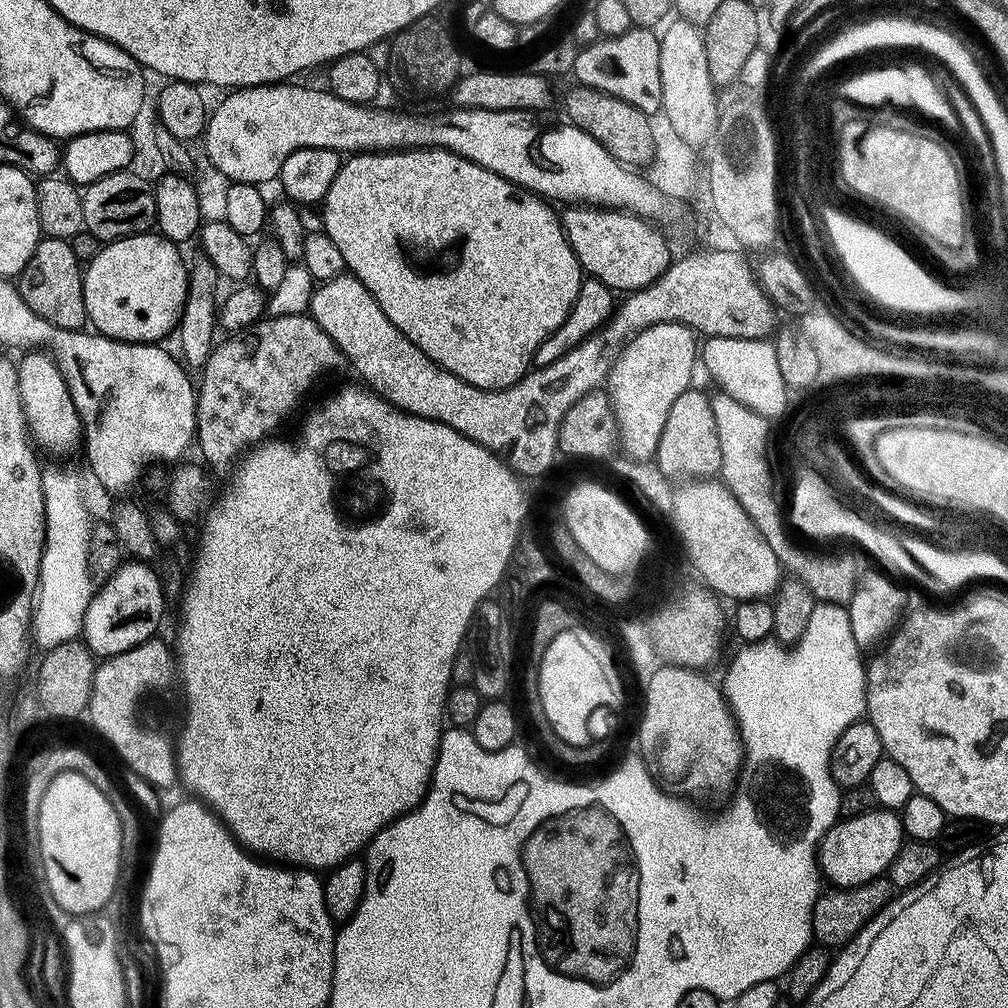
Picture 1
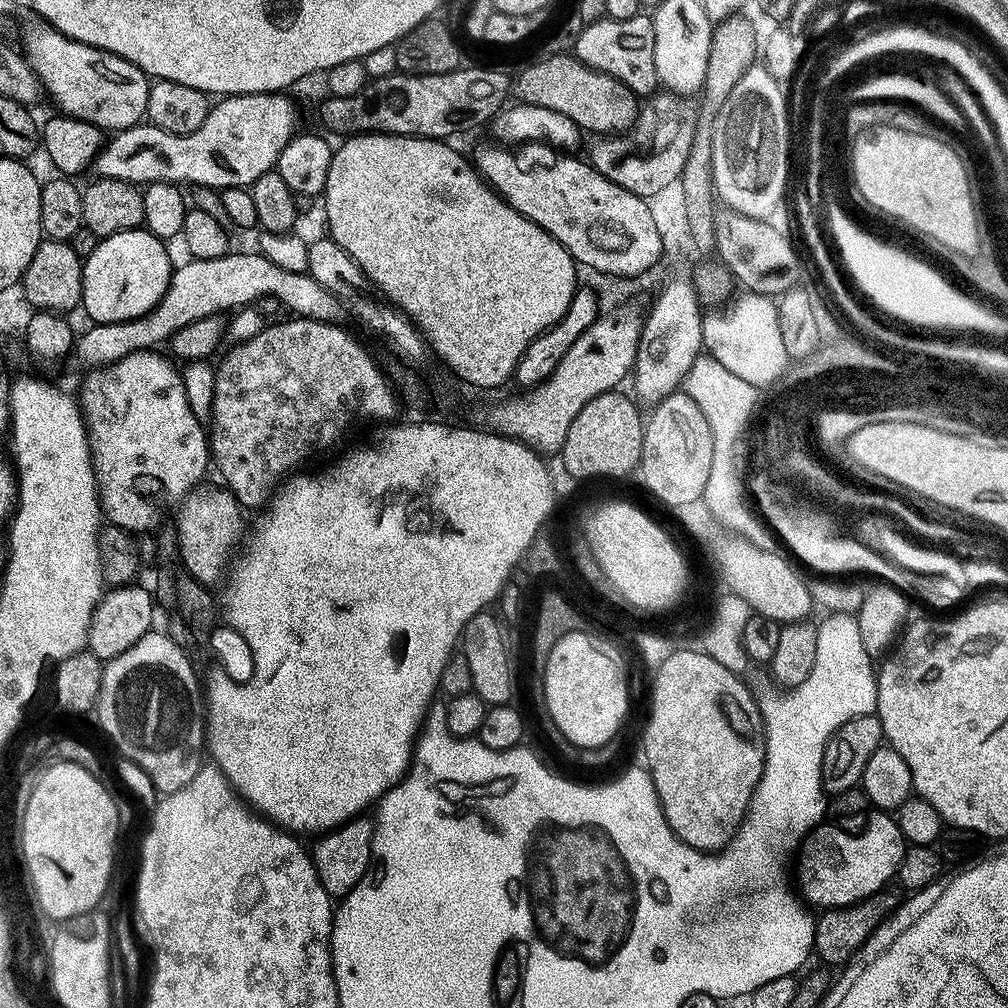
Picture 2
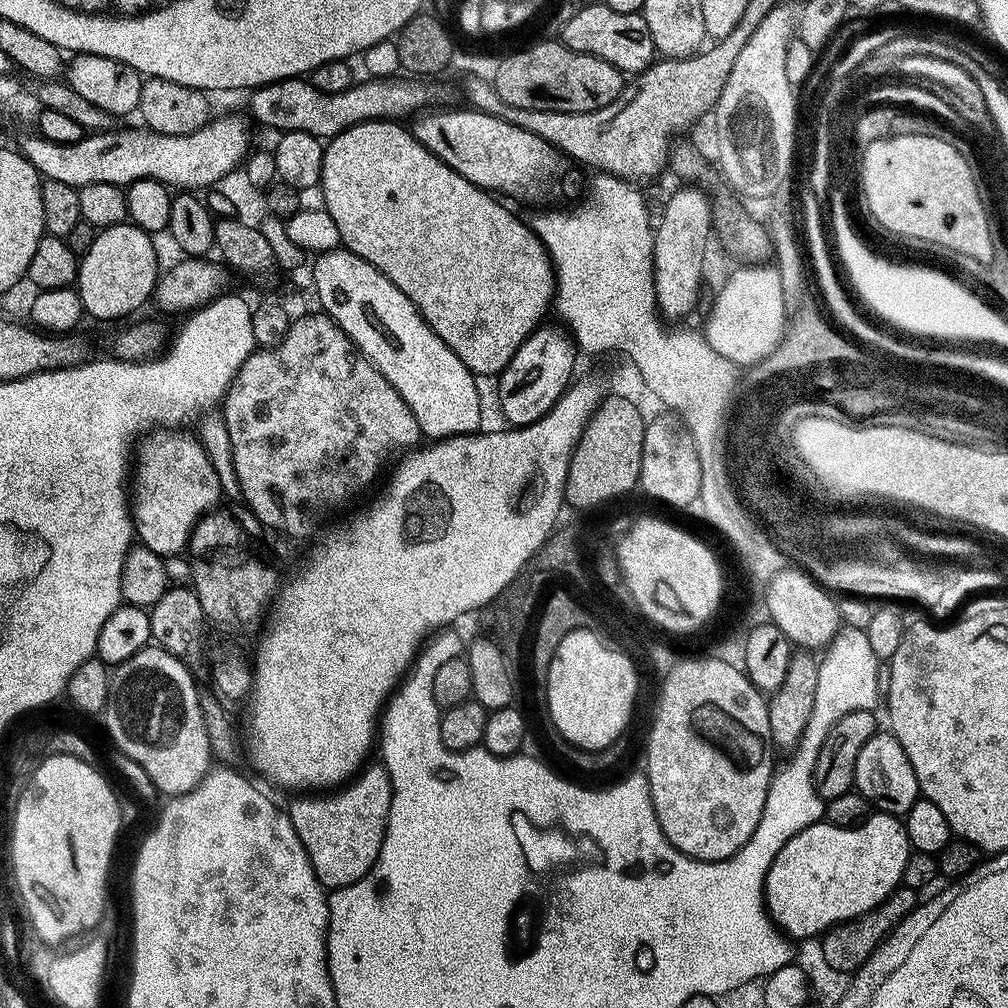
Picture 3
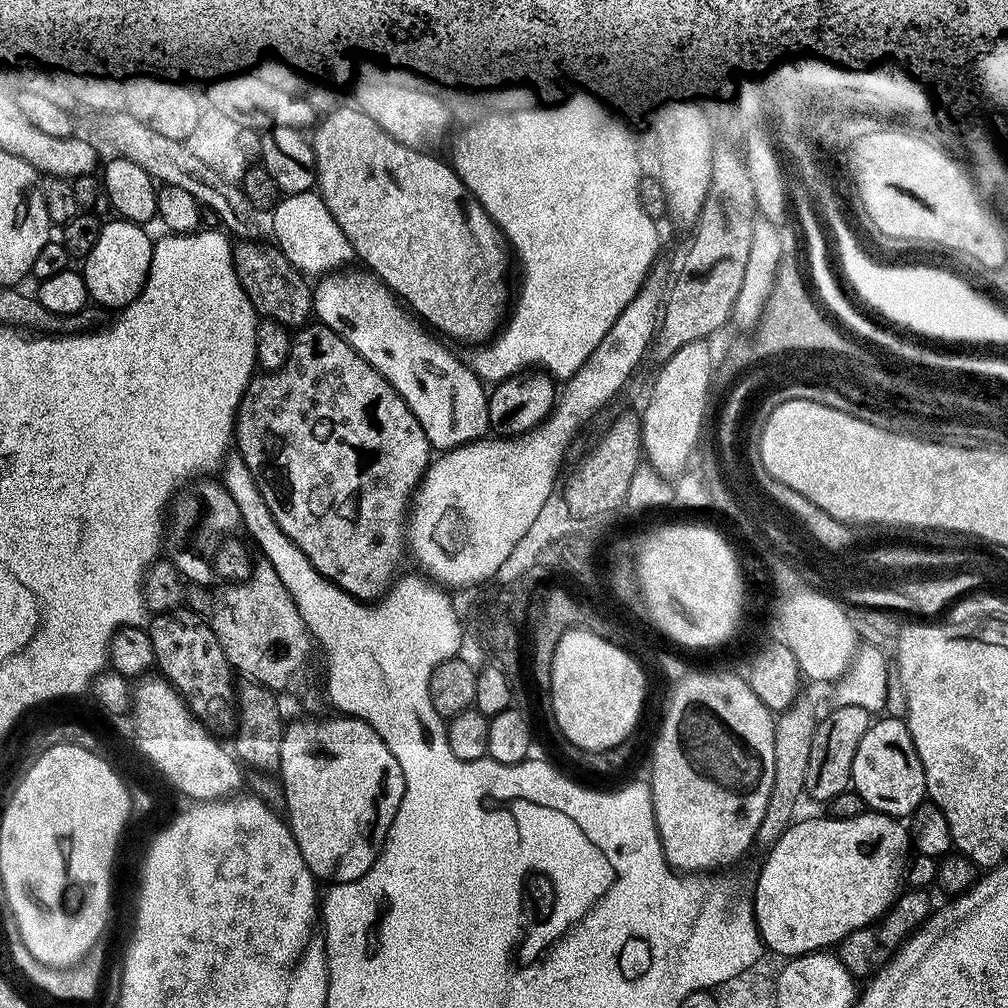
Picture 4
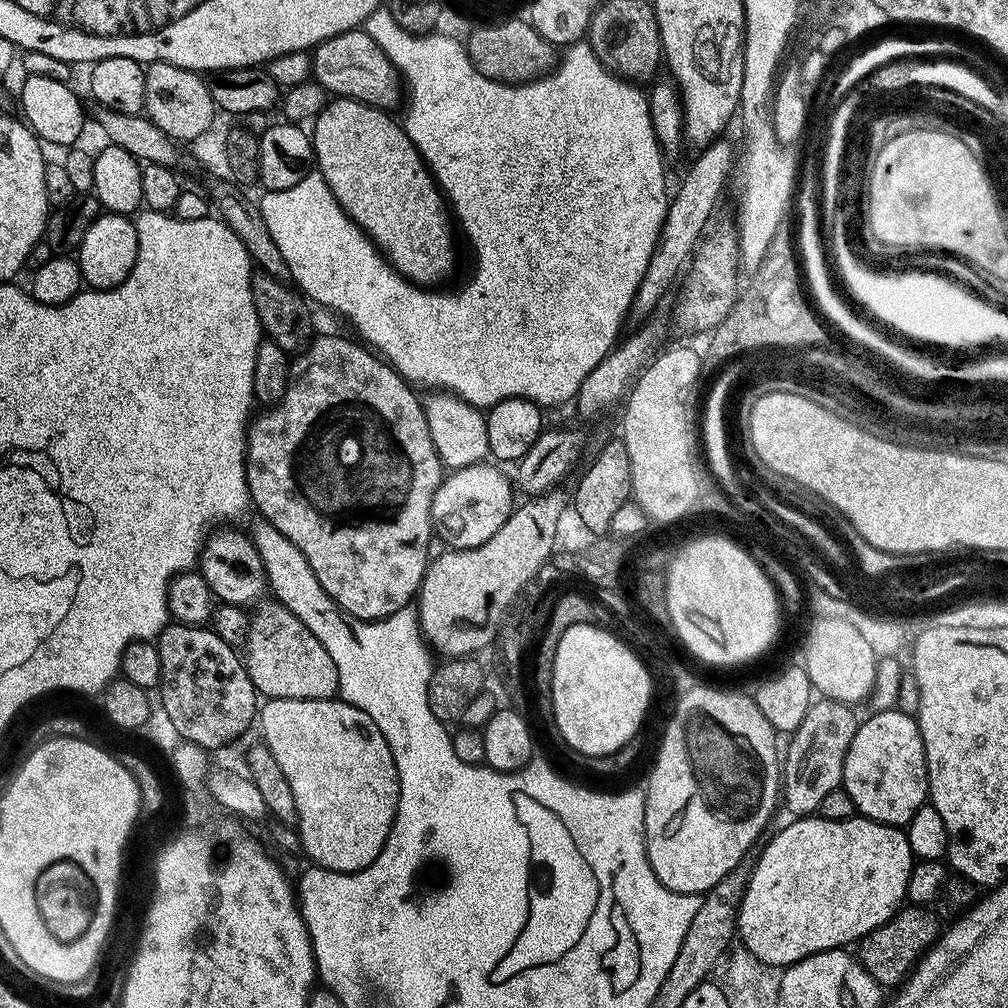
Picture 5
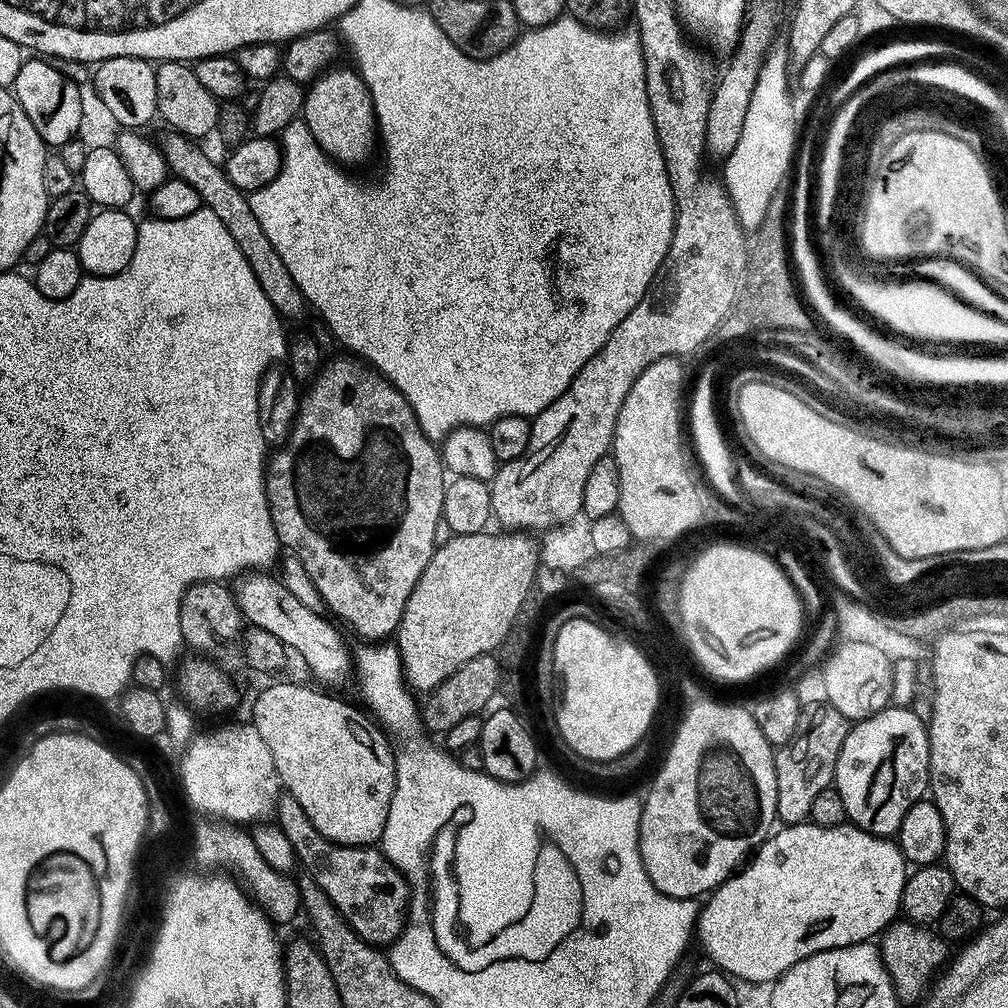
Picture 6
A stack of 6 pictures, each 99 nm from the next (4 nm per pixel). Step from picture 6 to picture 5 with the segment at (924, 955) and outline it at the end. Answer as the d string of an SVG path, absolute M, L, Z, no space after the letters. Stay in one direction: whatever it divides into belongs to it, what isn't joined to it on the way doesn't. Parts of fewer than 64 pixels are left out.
M904 906L895 912L888 921L866 934L858 942L860 965L878 982L881 989L895 989L908 979L908 973L920 961L924 951L929 948L942 931L941 921L935 911L928 906Z

